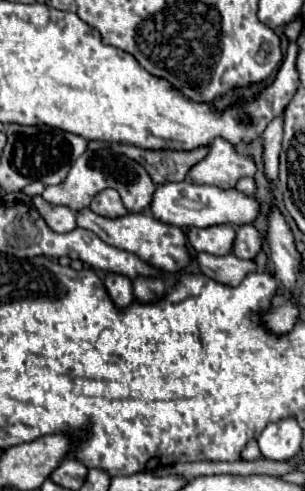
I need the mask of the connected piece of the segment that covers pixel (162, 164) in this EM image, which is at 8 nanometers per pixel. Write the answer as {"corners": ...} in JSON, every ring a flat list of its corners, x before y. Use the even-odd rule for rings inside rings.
{"corners":[[114,144,114,148,140,162,156,184,186,180,190,168,210,152,210,146,198,146,194,150,144,150,138,146]]}

